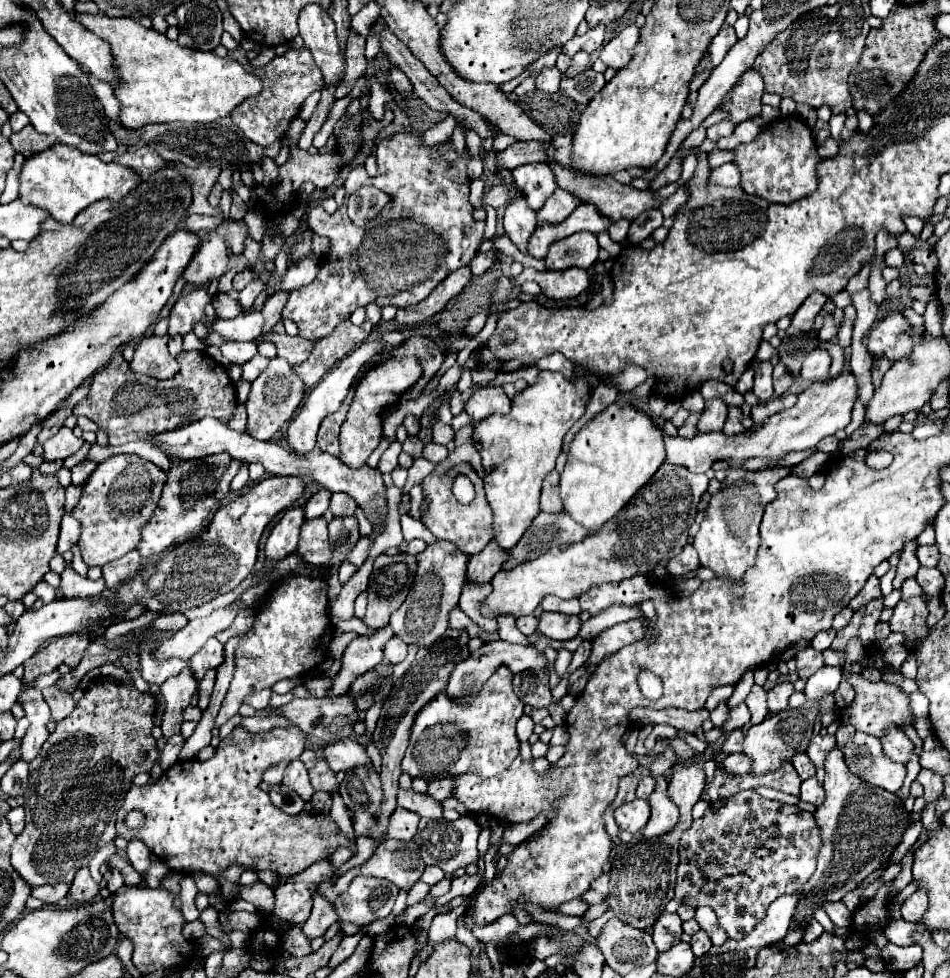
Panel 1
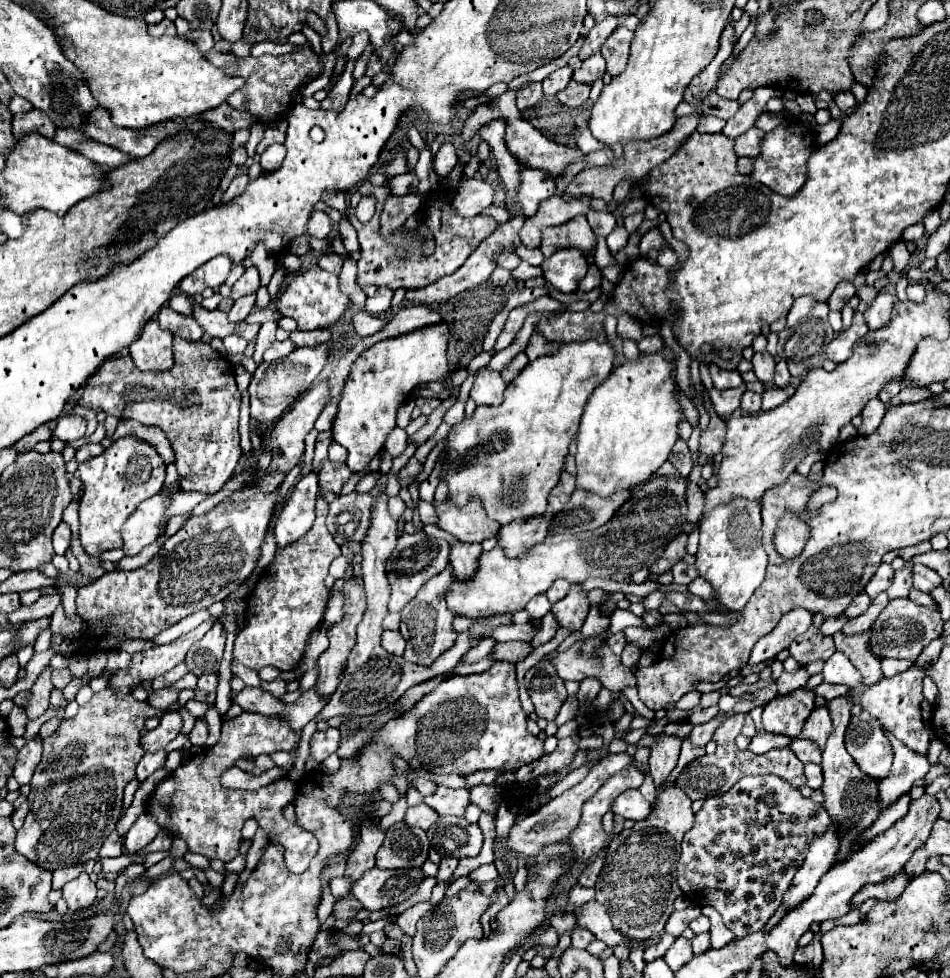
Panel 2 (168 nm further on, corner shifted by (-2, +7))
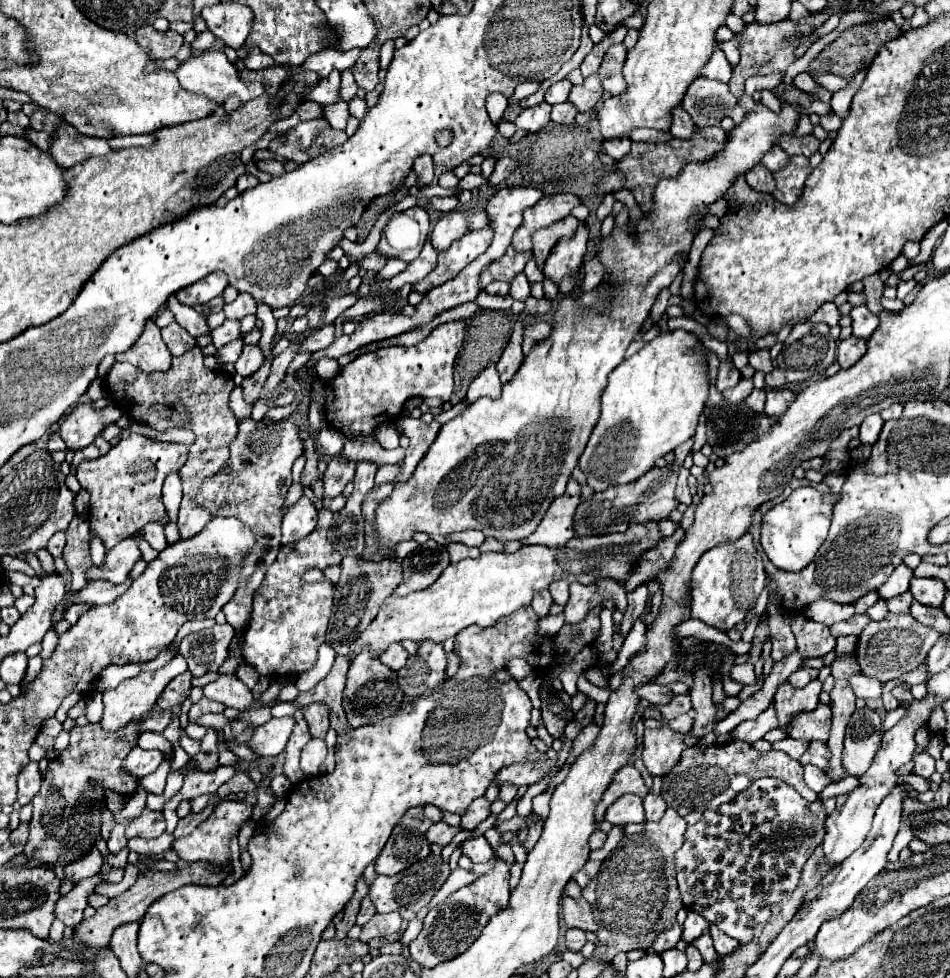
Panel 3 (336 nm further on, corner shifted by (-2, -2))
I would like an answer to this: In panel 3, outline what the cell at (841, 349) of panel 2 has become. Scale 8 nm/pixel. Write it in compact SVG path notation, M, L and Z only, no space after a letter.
M854 335L850 339L838 343L836 361L842 365L842 369L852 367L866 353L866 343L868 343L866 339L860 339L860 337L854 337Z

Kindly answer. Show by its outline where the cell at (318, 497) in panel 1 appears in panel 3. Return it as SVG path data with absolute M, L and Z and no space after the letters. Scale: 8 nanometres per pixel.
M332 457L328 461L328 469L324 471L324 497L338 497L346 483L354 479L354 461L346 457Z

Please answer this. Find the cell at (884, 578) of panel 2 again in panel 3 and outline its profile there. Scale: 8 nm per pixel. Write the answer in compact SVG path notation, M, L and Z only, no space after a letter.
M900 565L896 567L896 571L890 575L890 579L878 589L880 591L880 597L882 599L890 599L890 597L896 597L896 595L902 595L908 591L910 587L910 581L914 577L914 571L906 565Z

